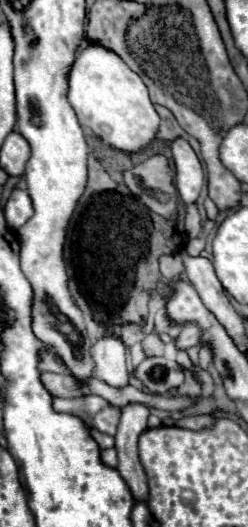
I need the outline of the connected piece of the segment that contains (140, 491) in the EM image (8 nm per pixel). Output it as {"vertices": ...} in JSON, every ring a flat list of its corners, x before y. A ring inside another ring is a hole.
{"vertices":[[142,404,124,406,122,408,122,418,120,418,120,424,118,424,118,434,114,436,114,440,116,440,116,452,118,452,118,472,126,480,126,484,130,486,132,496,136,500,148,500,146,474,144,474,144,468,142,468,140,460,138,460,138,436,148,430,148,426,146,426,148,414,150,414,150,410,146,406,142,406]]}

